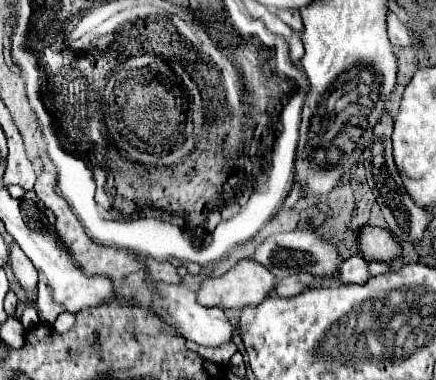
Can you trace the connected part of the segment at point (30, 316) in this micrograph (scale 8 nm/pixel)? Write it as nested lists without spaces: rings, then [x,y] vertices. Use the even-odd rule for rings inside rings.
[[[26,307],[22,317],[20,317],[20,323],[24,325],[24,329],[28,331],[28,327],[38,327],[38,315],[36,315],[36,309],[34,307]]]

